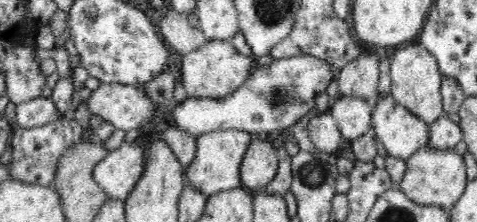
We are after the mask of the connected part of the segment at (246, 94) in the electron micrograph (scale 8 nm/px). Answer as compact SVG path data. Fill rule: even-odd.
M295 56L273 59L266 66L253 69L249 79L235 90L231 96L216 100L189 98L183 104L176 104L170 110L170 117L179 131L195 138L199 134L212 131L244 131L251 133L272 133L289 129L314 108L316 98L326 92L326 88L339 70L316 56Z

